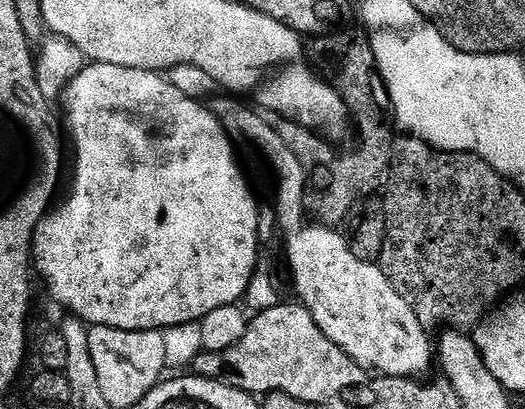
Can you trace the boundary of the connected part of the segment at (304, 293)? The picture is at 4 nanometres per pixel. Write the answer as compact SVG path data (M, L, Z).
M282 159L282 163L278 163L278 171L286 175L286 183L282 183L282 189L276 195L278 223L286 234L286 263L290 266L290 275L294 278L295 289L298 290L297 298L308 309L308 313L312 313L316 326L359 367L380 375L395 375L401 379L425 376L422 374L429 369L430 359L432 363L432 339L430 343L426 336L429 335L427 328L423 327L404 297L396 293L377 262L367 261L355 253L349 242L341 234L338 236L334 232L337 230L333 226L302 227L302 183L298 178L303 177L304 169L294 167L290 159Z

